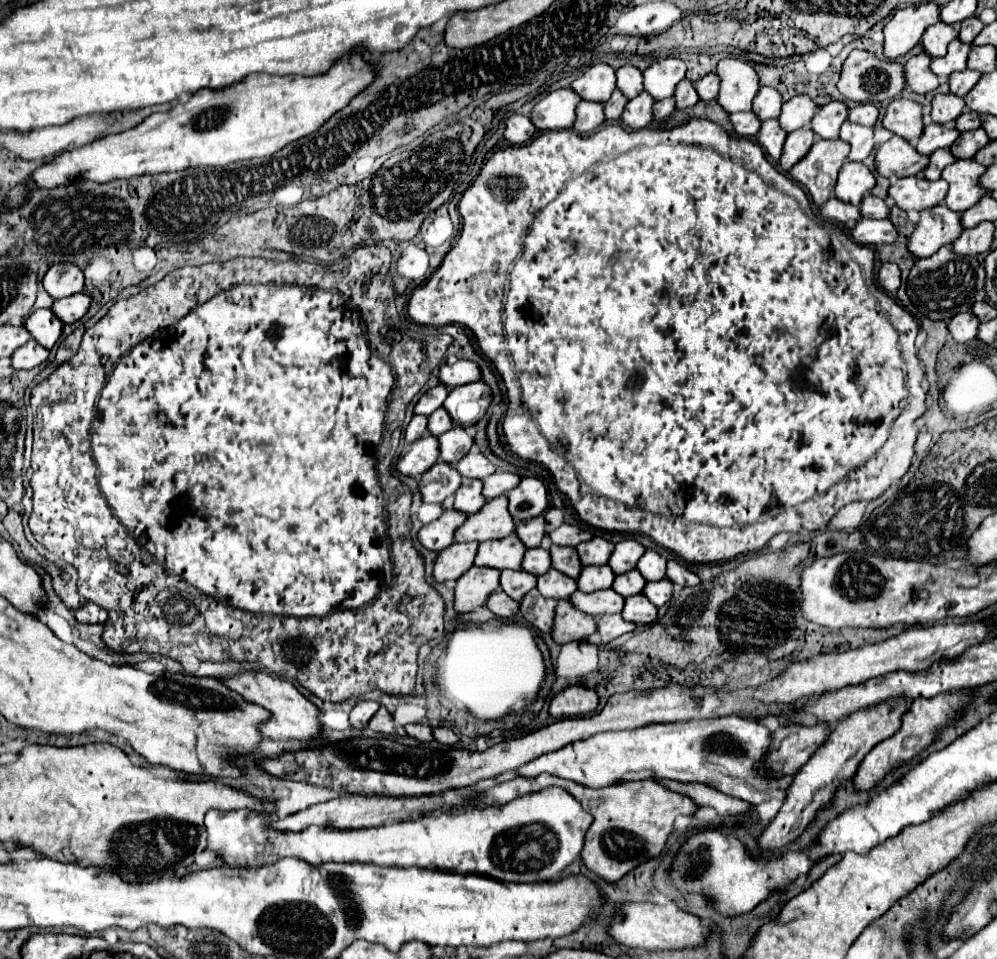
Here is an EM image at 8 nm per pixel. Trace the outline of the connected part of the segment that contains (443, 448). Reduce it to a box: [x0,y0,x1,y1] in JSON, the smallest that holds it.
[438,428,472,464]

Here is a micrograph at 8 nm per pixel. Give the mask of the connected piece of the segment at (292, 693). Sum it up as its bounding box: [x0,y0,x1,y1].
[218,672,320,742]

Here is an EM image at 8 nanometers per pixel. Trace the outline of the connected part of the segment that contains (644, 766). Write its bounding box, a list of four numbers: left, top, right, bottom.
[518,716,792,816]

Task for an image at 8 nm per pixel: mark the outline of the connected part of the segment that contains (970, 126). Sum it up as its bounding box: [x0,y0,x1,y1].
[956,112,980,132]

